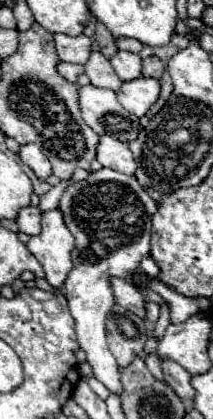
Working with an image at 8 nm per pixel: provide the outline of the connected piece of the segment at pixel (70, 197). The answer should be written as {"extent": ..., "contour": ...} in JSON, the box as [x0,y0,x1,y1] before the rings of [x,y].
{"extent":[60,169,156,395],"contour":[[[100,169],[90,173],[84,181],[70,185],[60,199],[60,209],[76,239],[76,247],[72,251],[74,267],[62,285],[62,293],[68,299],[70,313],[76,321],[76,339],[80,349],[86,351],[92,375],[104,383],[110,393],[120,395],[120,365],[106,343],[106,315],[114,305],[108,279],[112,275],[130,279],[130,275],[138,271],[140,259],[150,253],[150,219],[156,211],[156,201],[150,199],[136,177],[128,177],[112,169]]]}

